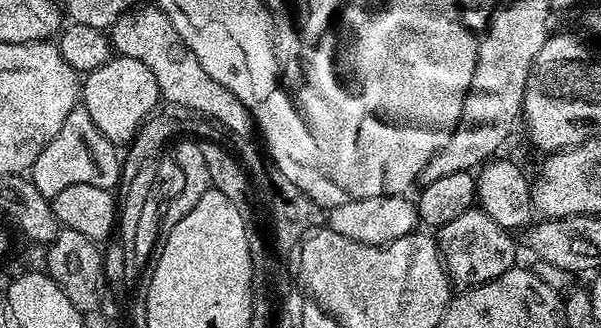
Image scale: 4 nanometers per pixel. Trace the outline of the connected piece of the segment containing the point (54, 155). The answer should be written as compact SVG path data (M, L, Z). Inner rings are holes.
M77 104L66 116L66 120L62 120L58 136L47 142L34 160L30 179L38 192L49 200L73 184L94 184L94 188L115 191L120 186L122 165L121 155L119 153L116 155L116 150L117 143L106 140L106 136L98 132L98 124L90 120L90 112L86 112L84 105Z

